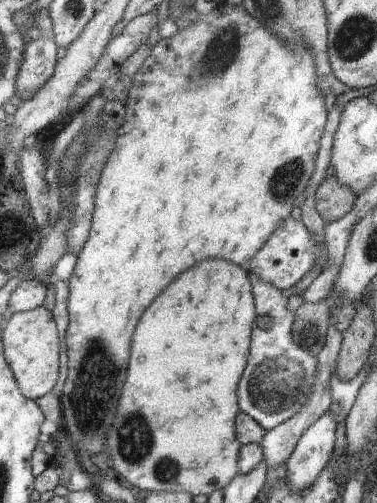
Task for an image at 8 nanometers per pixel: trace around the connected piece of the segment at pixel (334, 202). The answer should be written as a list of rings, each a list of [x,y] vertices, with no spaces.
[[[326,177],[316,191],[317,212],[323,223],[342,218],[354,204],[356,194],[347,186],[341,185],[335,177]]]

